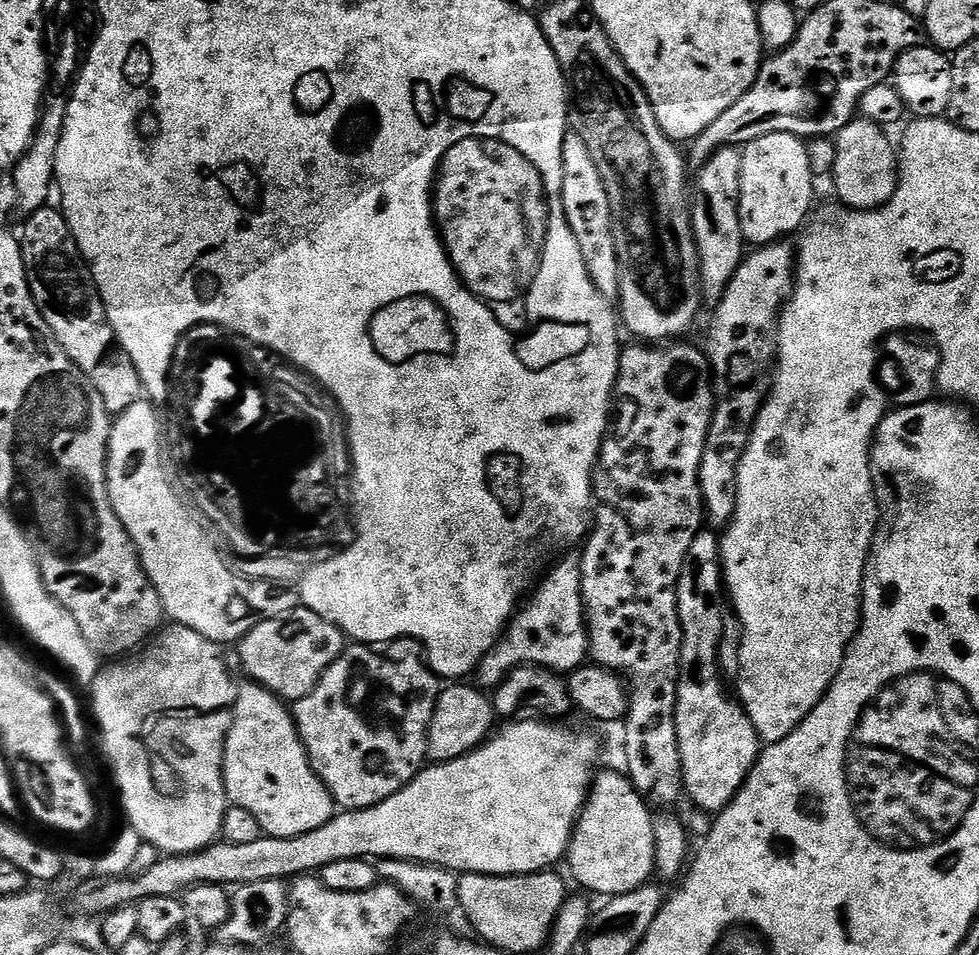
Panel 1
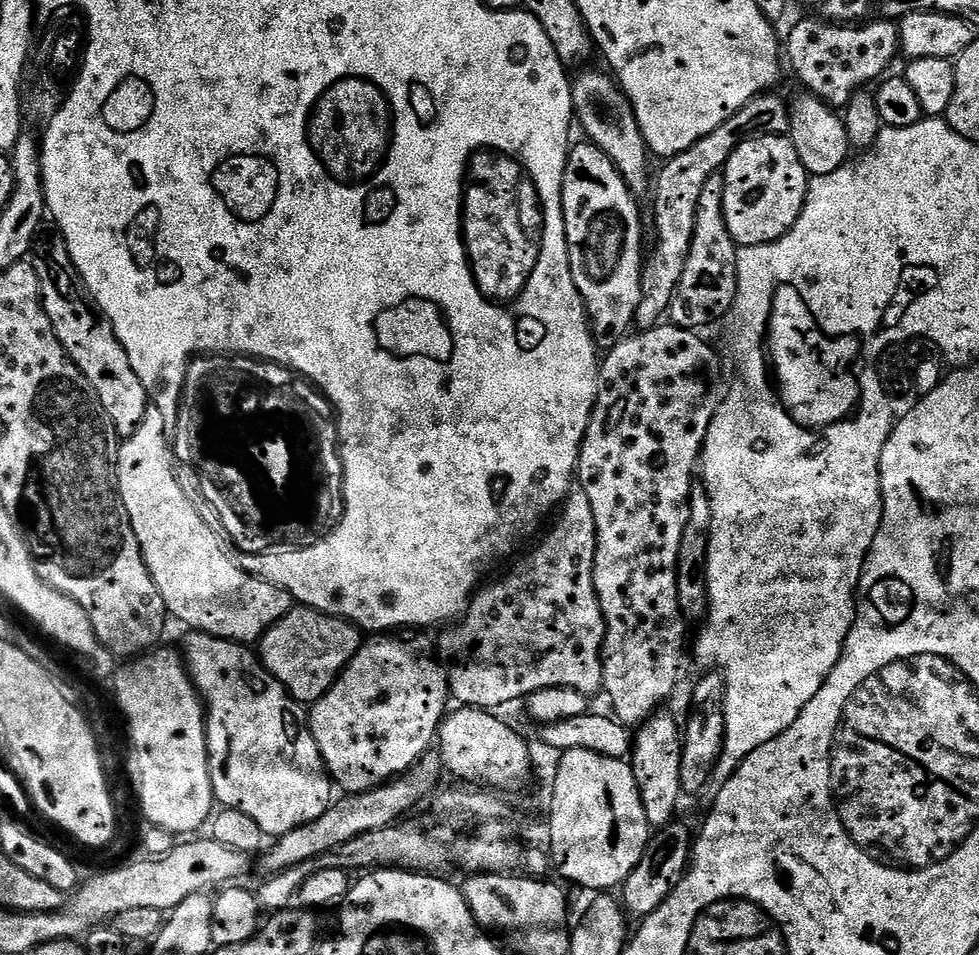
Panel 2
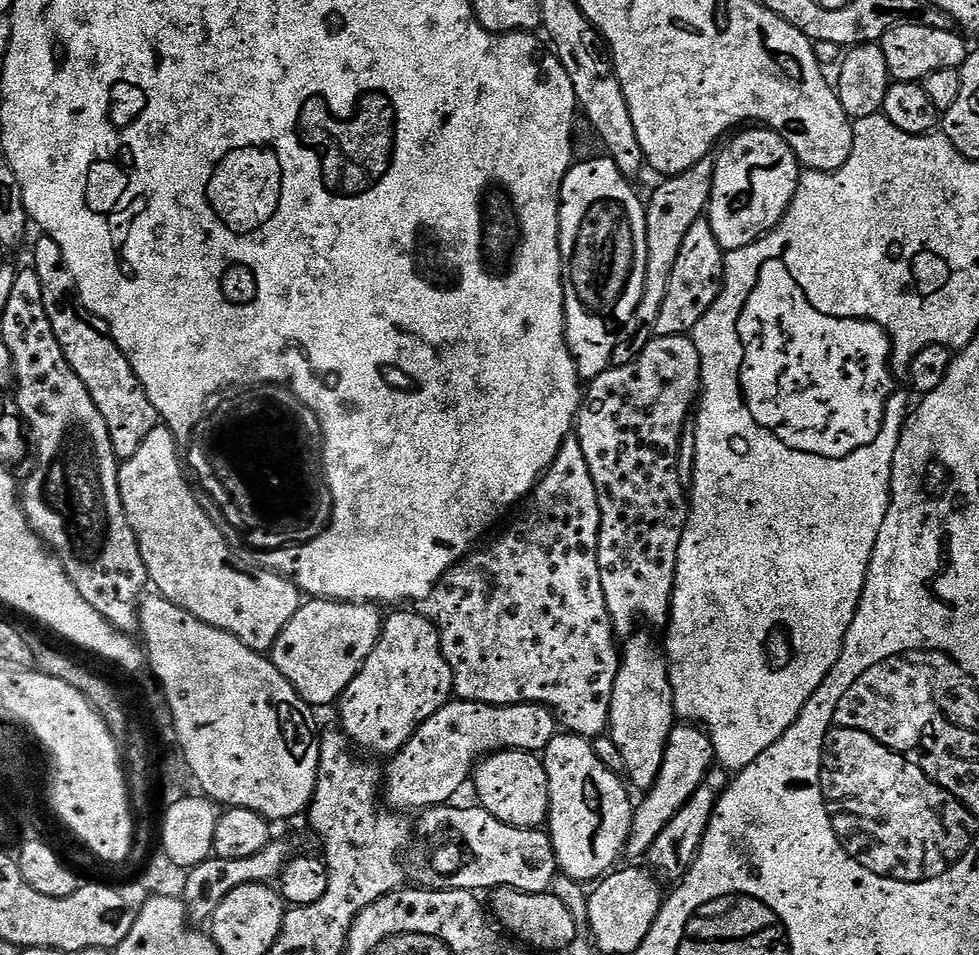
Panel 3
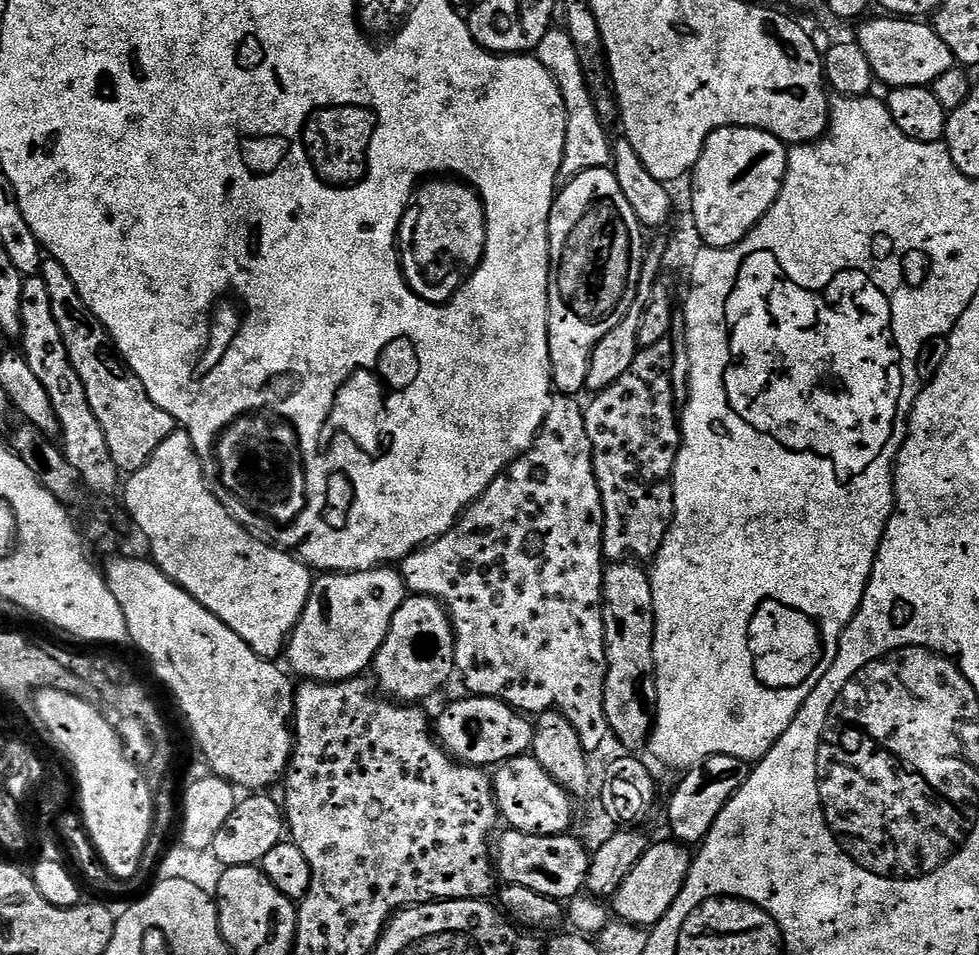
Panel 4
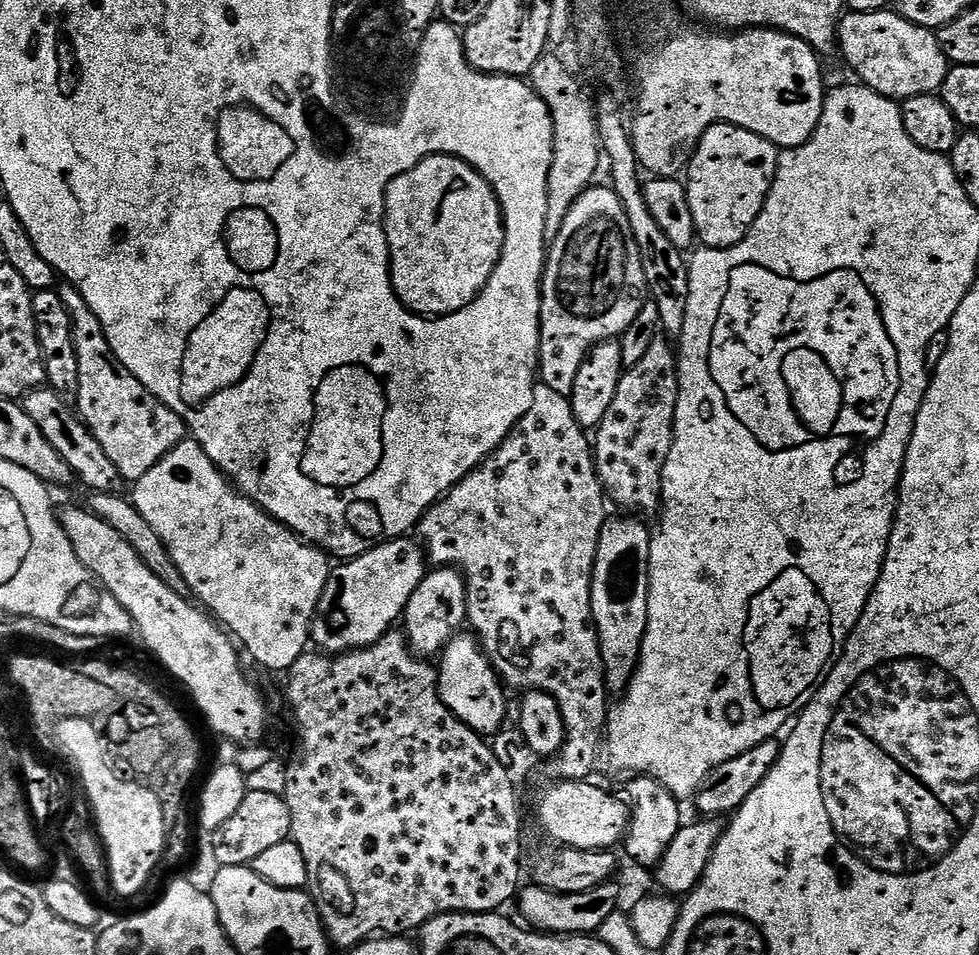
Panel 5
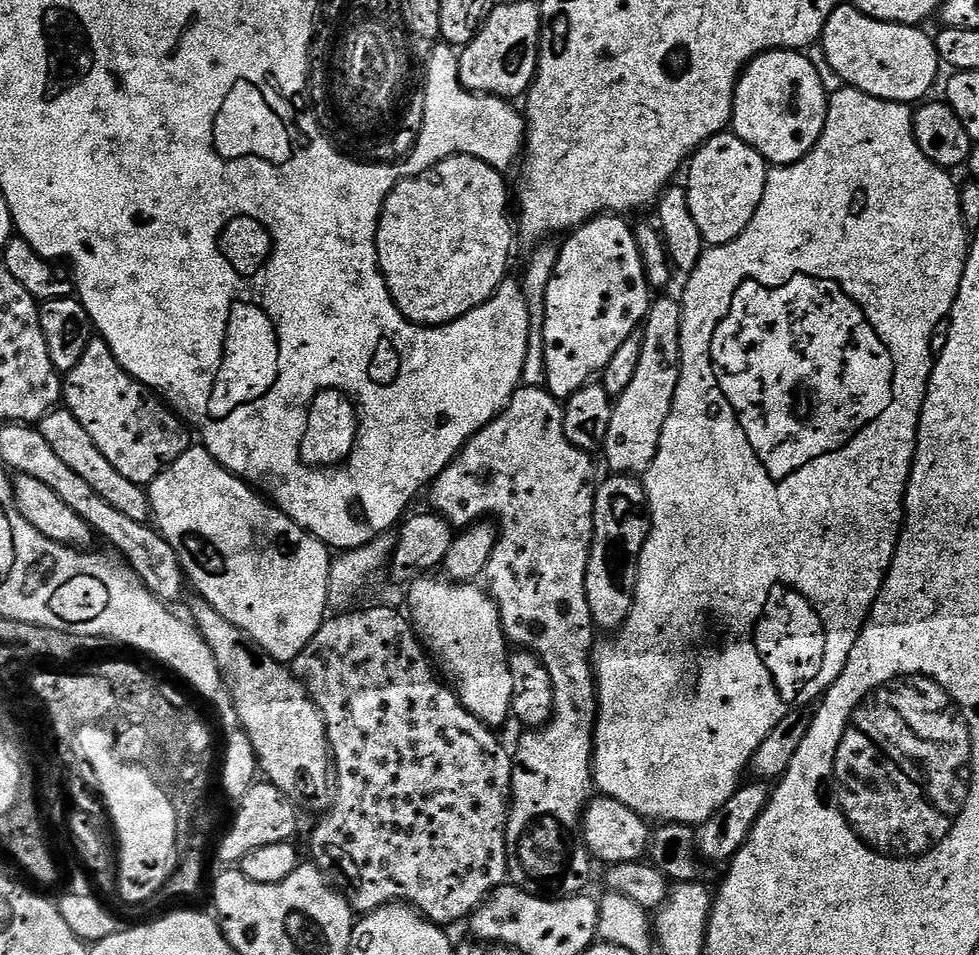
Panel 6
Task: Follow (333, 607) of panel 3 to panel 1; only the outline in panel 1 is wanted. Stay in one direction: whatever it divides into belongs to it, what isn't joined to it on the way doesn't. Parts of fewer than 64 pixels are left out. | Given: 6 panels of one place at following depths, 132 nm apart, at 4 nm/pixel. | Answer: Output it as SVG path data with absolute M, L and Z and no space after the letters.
M303 606L288 616L278 617L277 620L263 620L250 629L238 644L240 664L248 671L247 679L268 688L285 702L295 702L310 694L310 690L314 690L322 674L342 655L345 647L346 637L343 632L339 632L330 622L318 618L318 614Z

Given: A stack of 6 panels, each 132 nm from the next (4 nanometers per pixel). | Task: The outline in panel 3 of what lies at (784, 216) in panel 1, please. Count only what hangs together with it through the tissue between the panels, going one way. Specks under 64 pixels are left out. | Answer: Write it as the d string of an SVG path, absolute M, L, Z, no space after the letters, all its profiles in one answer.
M752 126L737 131L728 142L715 157L714 182L706 209L710 230L725 253L750 246L778 226L798 190L802 171L794 150L771 128Z

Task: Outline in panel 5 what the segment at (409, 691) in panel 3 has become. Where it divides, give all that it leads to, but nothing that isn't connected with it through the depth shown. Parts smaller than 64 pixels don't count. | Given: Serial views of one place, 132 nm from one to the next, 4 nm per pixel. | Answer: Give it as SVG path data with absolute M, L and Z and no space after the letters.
M436 566L422 578L418 590L410 594L410 602L402 617L402 631L417 656L436 658L443 653L448 641L463 629L460 627L465 627L467 618L464 575L452 566Z

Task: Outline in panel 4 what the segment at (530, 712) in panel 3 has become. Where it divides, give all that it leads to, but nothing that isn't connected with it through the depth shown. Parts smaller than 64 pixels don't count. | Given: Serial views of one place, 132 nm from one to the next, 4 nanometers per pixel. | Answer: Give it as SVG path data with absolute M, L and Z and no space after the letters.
M495 695L473 696L456 700L434 720L434 735L440 747L454 760L477 766L499 766L506 760L525 755L532 746L533 721L511 703L495 700Z

